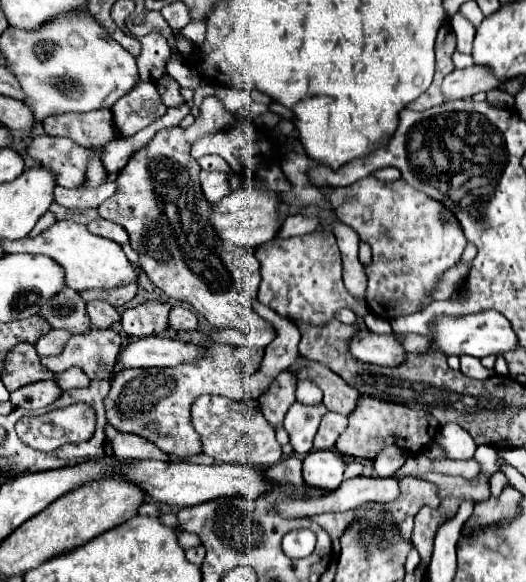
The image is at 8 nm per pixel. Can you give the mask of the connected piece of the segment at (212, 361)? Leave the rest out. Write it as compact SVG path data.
M211 345L209 355L205 359L201 359L201 363L189 363L185 367L173 367L173 369L123 369L113 377L109 399L105 399L107 421L111 427L115 427L121 433L135 433L135 435L149 439L151 443L155 443L161 451L169 453L171 457L187 459L187 457L199 455L199 453L203 453L201 437L197 435L197 431L191 425L193 401L199 395L207 393L207 395L221 395L221 397L233 399L233 401L243 401L249 405L249 409L257 409L257 403L251 401L251 395L243 387L243 379L245 379L243 373L247 369L257 369L259 361L261 361L259 353L249 351L245 347L241 349L241 347L233 347L233 345Z

